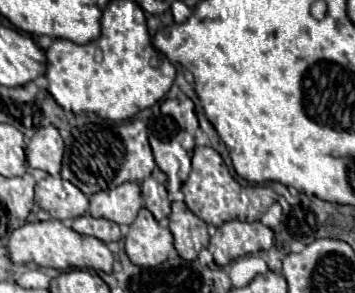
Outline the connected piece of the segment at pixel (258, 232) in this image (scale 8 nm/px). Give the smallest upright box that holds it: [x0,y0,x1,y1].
[210,221,274,265]

